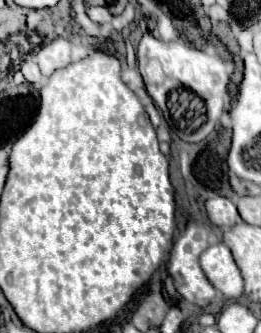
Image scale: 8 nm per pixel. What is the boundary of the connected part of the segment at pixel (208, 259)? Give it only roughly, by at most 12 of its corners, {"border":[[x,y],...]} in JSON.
{"border":[[219,242],[201,254],[207,280],[229,300],[243,294],[231,250]]}

